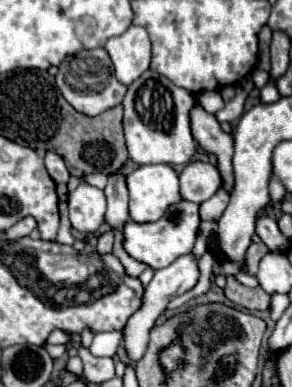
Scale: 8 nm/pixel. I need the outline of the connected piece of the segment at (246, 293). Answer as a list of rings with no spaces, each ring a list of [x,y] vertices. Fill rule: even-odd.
[[[227,277],[225,297],[237,305],[243,305],[247,309],[269,309],[269,295],[263,289],[249,289],[239,285],[233,277]]]

